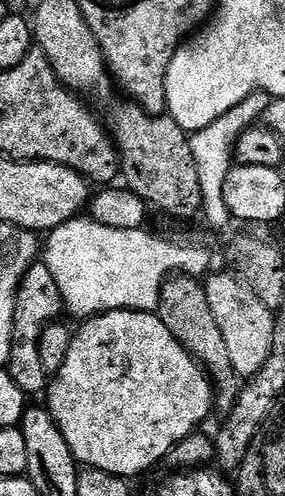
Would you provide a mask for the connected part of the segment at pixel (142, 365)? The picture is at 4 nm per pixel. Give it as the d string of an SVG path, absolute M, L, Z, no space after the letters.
M106 311L104 315L86 318L82 323L85 324L73 331L71 349L67 349L67 358L63 361L63 369L59 369L59 373L52 376L47 388L47 396L49 395L47 409L53 420L59 425L71 453L77 458L77 462L82 468L94 467L103 469L103 473L115 473L126 477L141 475L144 471L151 470L160 459L162 462L169 452L175 449L175 445L179 445L179 441L183 441L200 428L197 426L208 417L209 410L212 412L215 407L213 385L210 383L208 375L205 374L205 368L193 358L191 352L183 349L183 345L179 345L179 341L171 333L171 329L167 329L167 325L163 325L161 318L152 311Z

